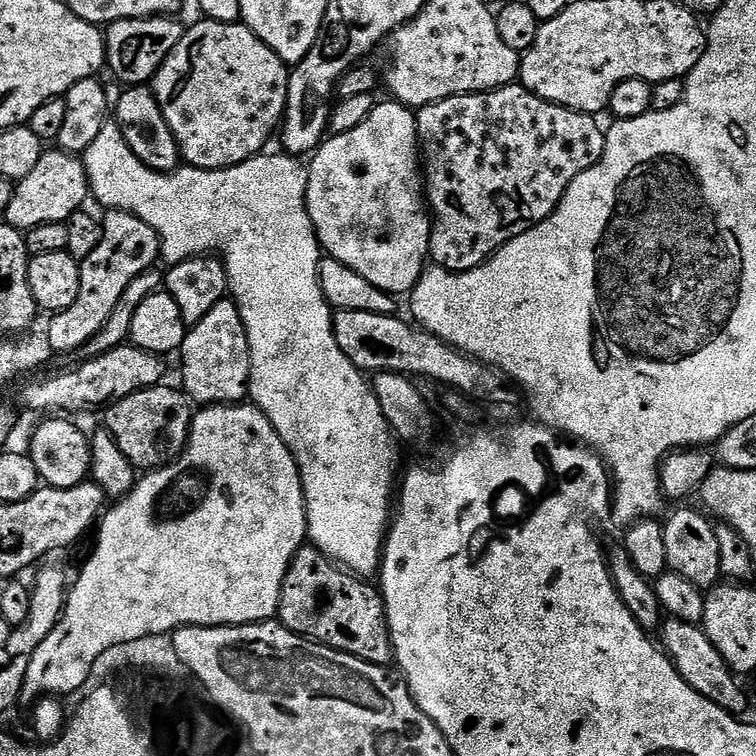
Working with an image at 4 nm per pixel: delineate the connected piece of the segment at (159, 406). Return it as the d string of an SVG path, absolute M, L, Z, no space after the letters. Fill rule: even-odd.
M164 387L138 390L103 413L103 427L118 442L118 450L122 450L124 457L137 470L165 468L179 458L184 453L184 447L188 445L194 415L193 405L179 387Z

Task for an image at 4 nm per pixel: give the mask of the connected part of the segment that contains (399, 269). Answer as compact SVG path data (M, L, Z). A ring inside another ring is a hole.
M377 103L361 124L346 134L329 135L307 165L306 202L316 238L331 259L362 274L378 290L389 294L411 293L429 259L432 216L422 183L422 153L416 135L416 112L403 104Z

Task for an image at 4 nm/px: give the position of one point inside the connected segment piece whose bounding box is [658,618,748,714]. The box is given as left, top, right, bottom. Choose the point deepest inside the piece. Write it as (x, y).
(688, 647)

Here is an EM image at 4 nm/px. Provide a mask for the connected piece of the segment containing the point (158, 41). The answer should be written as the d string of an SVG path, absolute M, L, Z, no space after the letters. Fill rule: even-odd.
M151 16L148 20L123 20L107 25L104 37L107 71L112 71L121 80L121 85L147 85L164 64L164 59L176 49L185 31L185 25L167 16Z

